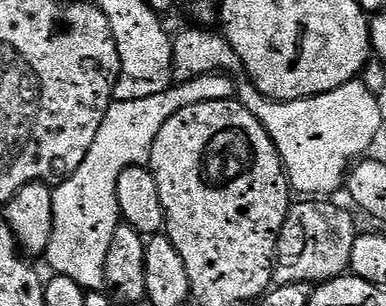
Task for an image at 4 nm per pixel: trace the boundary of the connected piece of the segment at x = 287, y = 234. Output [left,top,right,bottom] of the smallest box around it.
[274,198,358,284]

